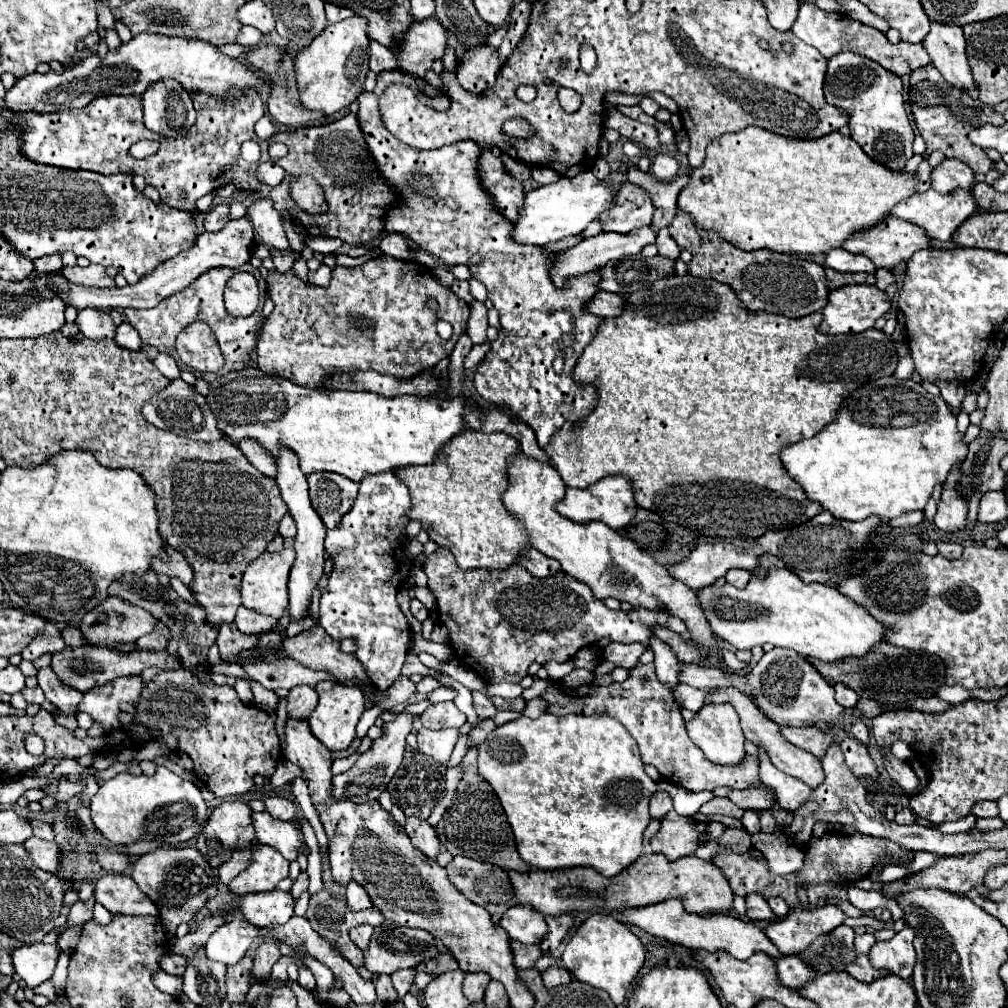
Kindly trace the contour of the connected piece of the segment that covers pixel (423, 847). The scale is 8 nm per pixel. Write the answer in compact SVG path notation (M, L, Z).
M411 816L411 818L407 818L405 832L411 838L413 846L417 850L421 850L421 854L425 854L427 858L433 858L433 860L437 858L437 854L439 854L439 838L435 834L435 828L431 828L425 820L419 820L419 818Z

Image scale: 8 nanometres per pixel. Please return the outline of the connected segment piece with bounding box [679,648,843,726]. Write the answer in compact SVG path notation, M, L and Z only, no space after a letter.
M773 648L763 654L763 658L745 676L725 676L719 668L693 668L693 664L683 664L679 674L681 682L695 688L727 688L735 686L743 694L749 694L753 702L765 712L765 716L779 726L815 726L817 722L831 724L843 714L843 707L835 700L833 686L821 678L821 674L797 652L785 648Z

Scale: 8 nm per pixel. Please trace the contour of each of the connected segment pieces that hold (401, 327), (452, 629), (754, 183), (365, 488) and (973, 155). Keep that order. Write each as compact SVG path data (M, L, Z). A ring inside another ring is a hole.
M381 256L361 266L335 266L327 286L315 286L311 282L305 282L293 270L269 270L267 294L271 296L275 310L265 320L265 344L263 340L259 340L261 346L255 348L259 368L267 374L283 376L297 386L317 390L321 386L321 380L333 372L357 372L371 368L379 374L411 378L421 370L435 366L439 360L451 354L459 334L467 328L469 304L459 300L449 288L437 284L427 266L415 264L417 262L411 260ZM431 296L437 300L435 312L427 306L427 298ZM437 320L447 320L453 326L453 336L449 340L439 338L435 330Z
M439 548L439 550L435 550L431 556L427 556L427 560L425 560L425 564L423 564L423 570L425 570L427 578L429 578L429 590L433 592L435 600L437 600L439 622L441 622L443 626L447 626L447 630L449 630L449 644L453 646L455 656L461 660L463 666L467 666L469 670L473 670L473 672L475 672L477 676L481 676L487 684L497 684L497 682L521 682L521 678L527 676L527 668L529 668L533 662L539 662L539 664L547 664L547 662L551 662L551 660L555 660L555 662L567 662L567 660L571 660L571 658L575 656L577 650L581 650L581 648L585 648L585 646L589 646L589 644L595 644L595 642L601 640L601 638L611 638L613 642L625 642L625 644L627 644L627 642L641 642L641 644L649 646L649 644L651 644L651 638L655 636L655 634L653 634L653 626L665 626L665 628L677 632L685 642L695 644L695 642L691 642L691 638L689 638L687 626L685 626L677 616L673 616L673 614L669 614L669 612L637 610L637 608L633 608L633 610L629 610L629 612L623 612L623 610L609 610L601 600L597 600L597 598L593 596L593 592L589 590L589 586L585 586L583 582L577 582L575 578L571 578L571 576L565 574L565 572L557 572L557 574L547 576L547 578L535 578L535 576L531 576L531 574L529 574L525 568L521 568L521 566L511 566L509 570L461 570L461 568L457 566L457 562L455 562L451 550L447 550L447 548Z
M745 128L741 132L729 132L723 134L721 138L709 142L707 146L707 154L705 160L699 168L691 168L689 170L689 184L681 190L681 194L677 196L677 208L687 212L697 230L701 232L715 232L721 238L725 238L727 242L731 242L733 246L741 248L741 250L773 250L773 252L785 252L785 254L799 254L799 256L809 256L809 254L825 254L833 248L839 248L851 234L859 232L859 230L867 230L869 226L875 226L877 222L881 222L885 216L889 216L891 208L909 198L913 194L913 188L917 184L917 178L911 178L907 172L889 172L885 166L873 162L871 158L867 158L867 154L859 148L859 144L851 138L851 136L841 136L839 132L831 132L827 136L821 136L817 140L793 140L793 138L785 138L785 136L777 136L773 132L767 132L763 128Z
M375 474L373 478L363 478L359 482L359 496L353 504L353 510L341 518L337 528L327 530L325 538L325 550L333 556L333 572L329 574L327 588L321 594L321 626L333 640L341 642L343 638L351 638L357 644L353 654L363 664L369 680L379 690L387 690L397 680L411 644L407 618L395 600L397 590L403 586L411 572L411 562L407 560L405 548L401 548L401 540L405 538L403 530L409 522L405 518L409 506L409 490L395 474Z
M931 64L917 68L911 74L909 104L911 104L911 112L915 118L917 130L927 144L927 154L941 150L945 154L945 158L961 160L975 172L987 174L991 170L991 160L987 158L985 150L979 150L977 146L973 146L973 142L969 142L969 138L967 138L967 134L971 128L977 128L983 124L1005 124L1003 114L995 112L993 116L985 116L983 110L977 108L977 104L965 92L959 92L953 86L949 86L943 80L943 76L939 74L939 70Z

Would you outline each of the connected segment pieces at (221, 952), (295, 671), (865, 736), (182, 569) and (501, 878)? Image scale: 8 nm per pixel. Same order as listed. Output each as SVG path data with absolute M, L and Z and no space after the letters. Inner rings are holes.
M233 918L217 928L205 944L205 954L221 964L237 964L261 936L261 930L247 920Z
M273 632L261 634L257 648L265 650L265 658L249 664L249 666L243 666L245 672L255 682L259 682L263 688L267 688L267 690L277 690L277 688L291 690L293 686L301 686L301 684L315 686L321 680L337 682L337 678L333 678L333 674L329 674L329 672L309 670L309 668L305 668L297 662L291 662L291 660L277 660L273 656L275 646L281 646L281 636L277 636Z
M853 722L851 724L851 734L863 742L863 744L869 744L869 724L867 722Z
M169 544L165 546L165 552L167 552L169 560L163 562L161 558L153 558L153 570L155 570L157 574L167 574L167 576L171 576L171 578L177 576L177 578L181 578L185 584L189 584L189 582L193 580L193 570L189 568L187 560L185 560L175 548L171 548Z
M455 856L447 866L447 874L461 894L483 906L491 914L493 924L499 924L513 900L513 888L505 870L471 858Z

